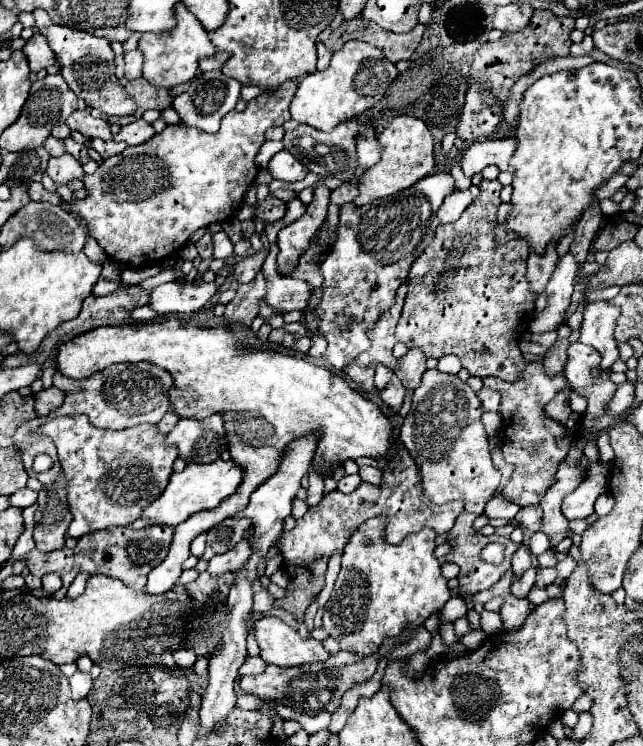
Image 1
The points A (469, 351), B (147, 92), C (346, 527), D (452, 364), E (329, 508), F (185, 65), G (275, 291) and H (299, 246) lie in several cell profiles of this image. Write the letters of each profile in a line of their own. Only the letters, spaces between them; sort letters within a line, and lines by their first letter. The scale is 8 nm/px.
A
B
C E
D
F
G
H

